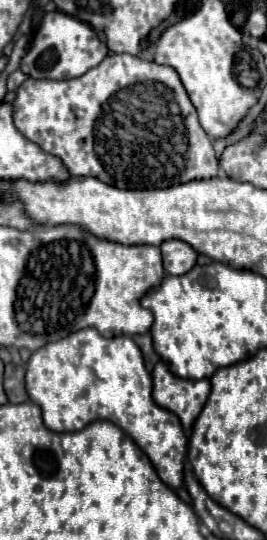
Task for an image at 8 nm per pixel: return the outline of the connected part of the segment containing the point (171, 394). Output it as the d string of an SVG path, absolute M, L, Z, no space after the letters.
M158 362L152 372L152 398L154 402L176 414L180 418L180 424L186 434L190 434L190 428L200 414L204 402L210 394L210 380L184 380L174 376L164 362Z

